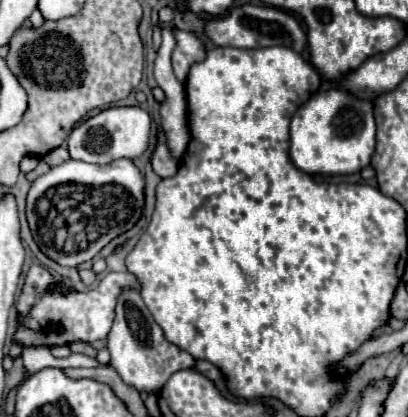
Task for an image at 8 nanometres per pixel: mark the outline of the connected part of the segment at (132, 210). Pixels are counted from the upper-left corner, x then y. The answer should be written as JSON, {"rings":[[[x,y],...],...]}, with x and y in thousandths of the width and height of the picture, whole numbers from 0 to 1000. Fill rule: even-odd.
{"rings":[[[167,381],[78,439],[64,516],[98,602],[142,635],[186,640],[221,626],[279,568],[314,554],[343,525],[348,496],[353,434],[338,400],[319,381],[275,386],[265,396]],[[162,506],[176,506],[176,520],[147,520]],[[181,520],[191,525],[181,530]]]}

